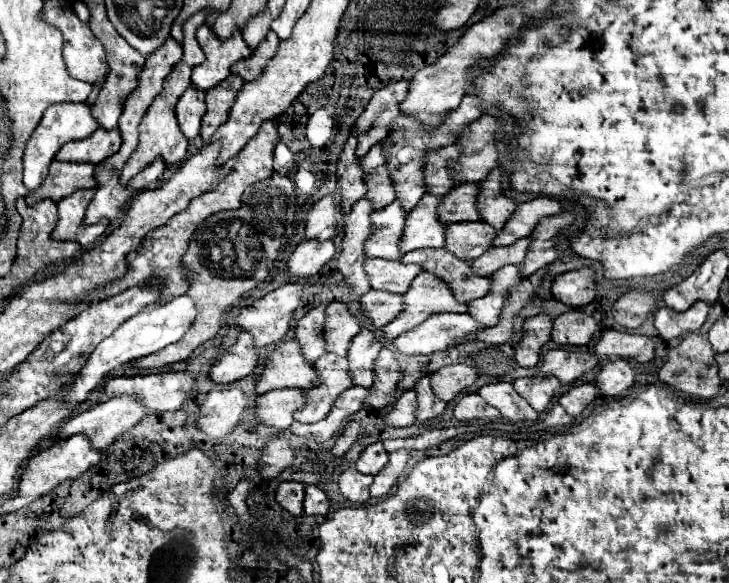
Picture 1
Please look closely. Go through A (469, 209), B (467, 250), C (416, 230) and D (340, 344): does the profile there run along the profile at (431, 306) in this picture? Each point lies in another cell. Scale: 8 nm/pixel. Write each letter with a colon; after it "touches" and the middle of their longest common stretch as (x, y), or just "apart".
A: apart
B: apart
C: apart
D: apart

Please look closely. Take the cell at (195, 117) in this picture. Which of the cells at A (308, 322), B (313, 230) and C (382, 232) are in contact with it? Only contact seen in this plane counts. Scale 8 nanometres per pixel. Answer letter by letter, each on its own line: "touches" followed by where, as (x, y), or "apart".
A: apart
B: apart
C: apart

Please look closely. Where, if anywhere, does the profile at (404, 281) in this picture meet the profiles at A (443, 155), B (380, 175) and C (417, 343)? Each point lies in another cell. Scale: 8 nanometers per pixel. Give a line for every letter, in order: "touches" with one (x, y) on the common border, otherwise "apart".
A: apart
B: apart
C: apart

